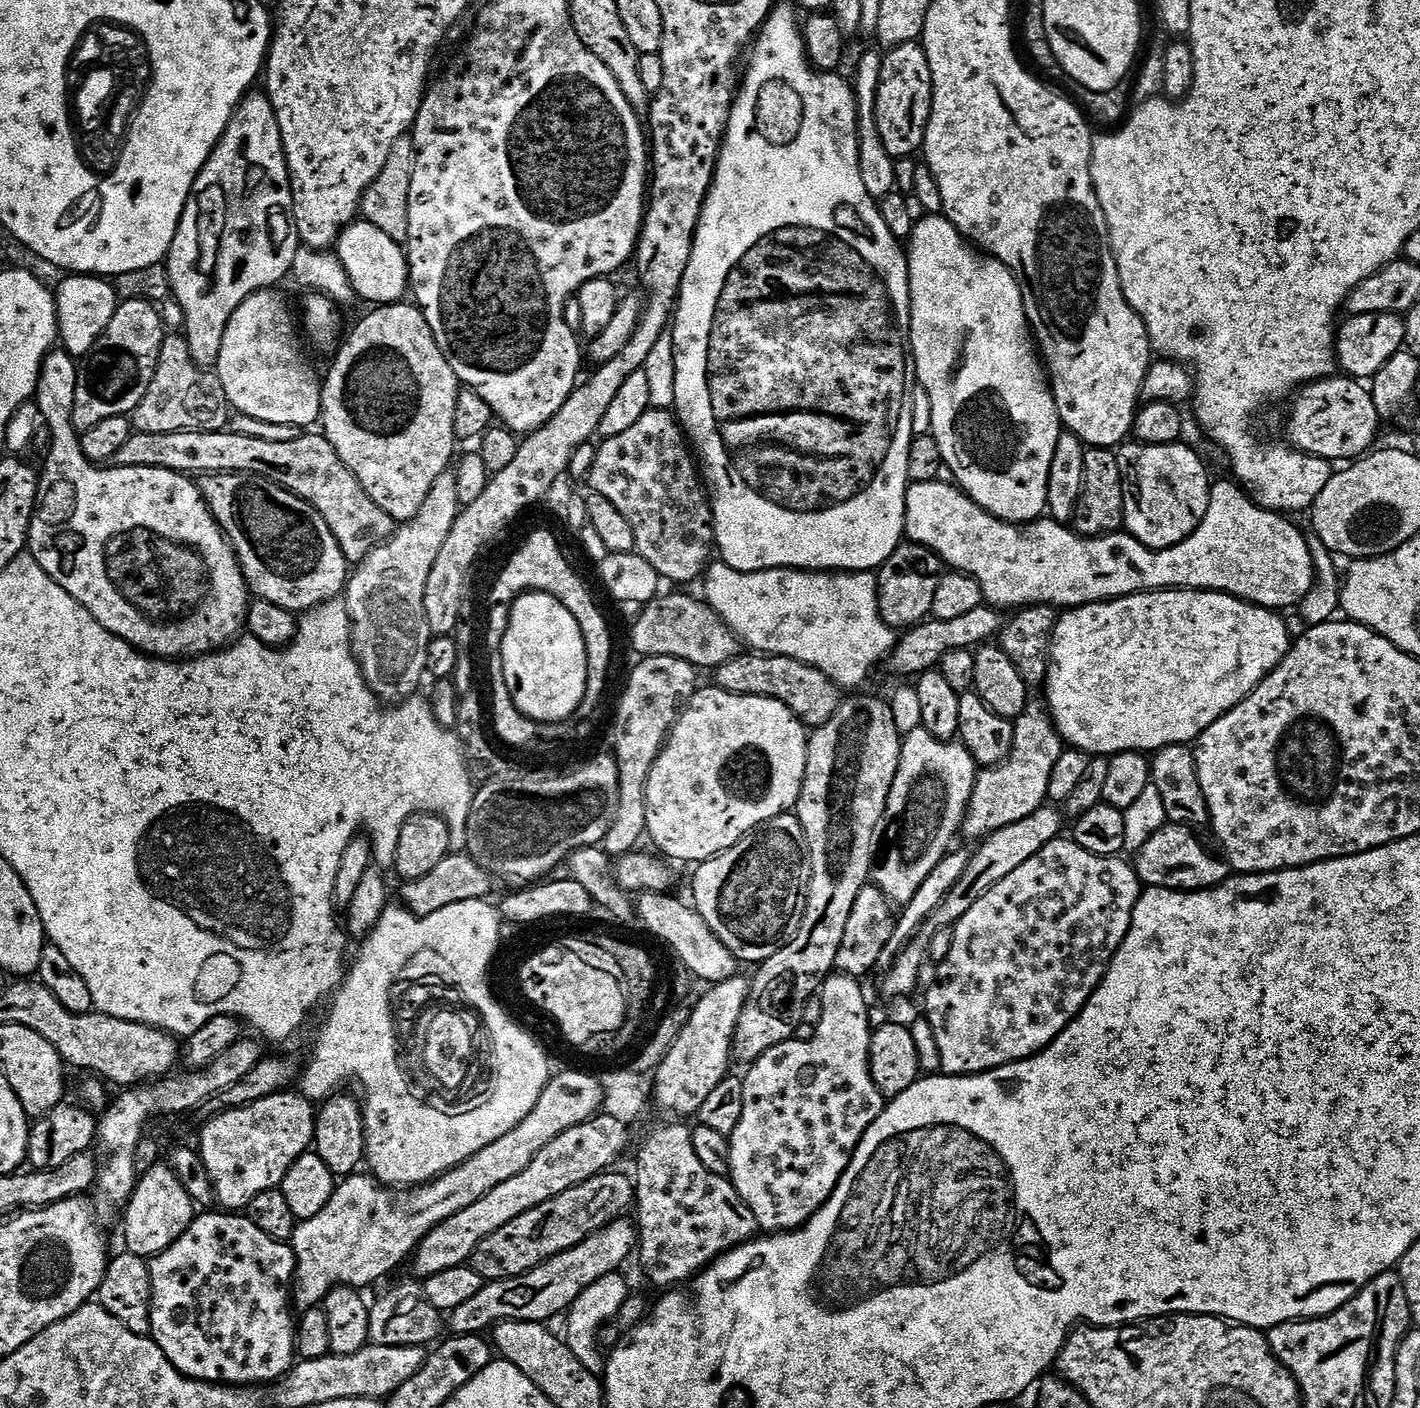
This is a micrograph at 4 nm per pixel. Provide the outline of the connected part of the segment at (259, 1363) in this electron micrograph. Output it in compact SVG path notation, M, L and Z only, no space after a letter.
M208 1210L197 1215L186 1231L174 1241L164 1252L148 1260L150 1270L150 1286L152 1287L152 1309L150 1322L151 1339L170 1358L170 1362L184 1376L192 1380L204 1380L208 1384L227 1384L229 1386L263 1386L281 1380L291 1370L296 1354L296 1320L292 1299L292 1275L296 1272L296 1256L292 1252L291 1243L270 1238L270 1234L262 1234L258 1226L244 1214L229 1214L224 1210Z

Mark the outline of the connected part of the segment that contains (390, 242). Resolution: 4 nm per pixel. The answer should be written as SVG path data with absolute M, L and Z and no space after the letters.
M360 218L349 224L336 241L334 252L339 256L342 266L346 266L346 274L361 301L369 300L369 305L383 306L399 304L409 295L408 257L405 249L370 221Z

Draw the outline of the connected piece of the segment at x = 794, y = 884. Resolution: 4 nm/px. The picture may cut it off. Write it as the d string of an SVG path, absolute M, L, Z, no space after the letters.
M785 814L770 818L770 822L747 832L739 842L730 846L730 850L703 861L695 872L691 897L695 910L704 919L706 926L710 926L722 946L726 946L726 950L736 956L737 961L744 963L745 960L752 966L759 966L789 944L794 934L798 934L798 926L804 917L804 899L808 896L810 878L806 834L800 825L799 816Z

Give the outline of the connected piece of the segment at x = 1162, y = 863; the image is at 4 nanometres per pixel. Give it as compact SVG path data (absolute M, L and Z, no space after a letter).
M1168 822L1153 834L1139 852L1134 856L1134 867L1140 875L1141 885L1148 888L1175 888L1177 892L1201 892L1203 888L1217 888L1219 884L1229 879L1230 869L1228 858L1223 848L1216 843L1211 835L1205 834L1187 824L1173 824Z

